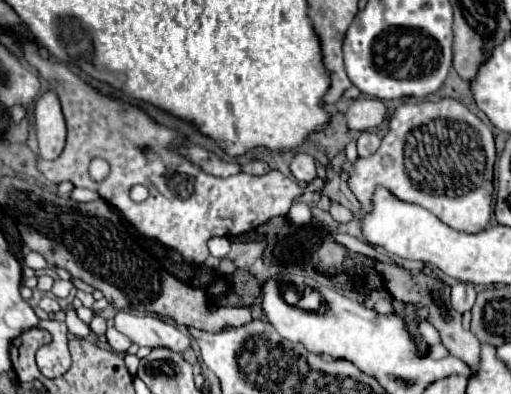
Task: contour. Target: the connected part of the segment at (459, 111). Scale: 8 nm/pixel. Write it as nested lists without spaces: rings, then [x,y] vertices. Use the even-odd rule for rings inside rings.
[[[442,98],[438,102],[402,104],[390,118],[390,132],[382,138],[378,152],[356,164],[346,162],[350,190],[366,212],[372,212],[376,186],[386,188],[398,200],[418,204],[438,216],[450,228],[464,234],[486,230],[492,218],[492,168],[494,136],[490,128],[462,102]]]

